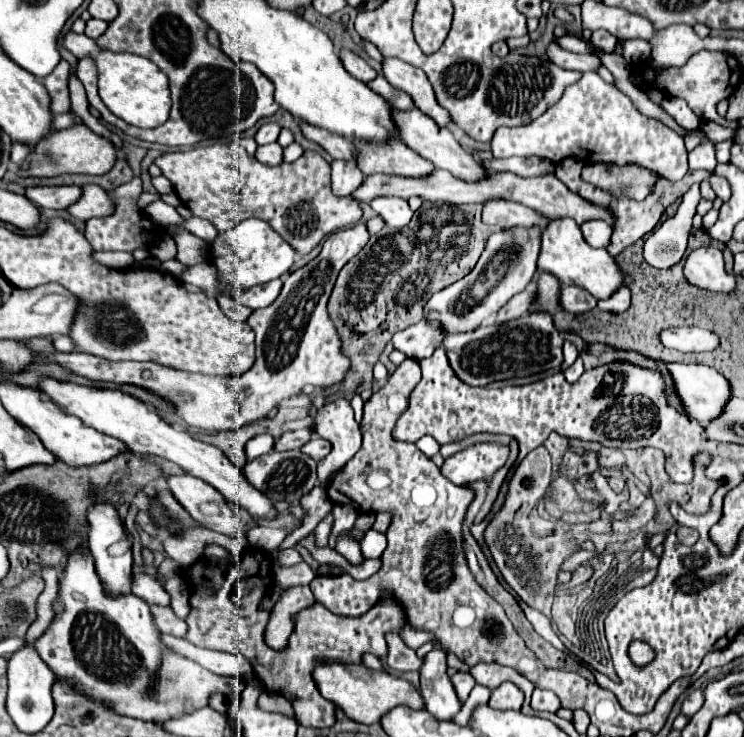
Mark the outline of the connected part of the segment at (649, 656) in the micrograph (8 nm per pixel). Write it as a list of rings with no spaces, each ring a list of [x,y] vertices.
[[[634,641],[628,649],[630,653],[630,659],[636,663],[636,665],[646,665],[654,659],[654,651],[644,643],[644,641]]]

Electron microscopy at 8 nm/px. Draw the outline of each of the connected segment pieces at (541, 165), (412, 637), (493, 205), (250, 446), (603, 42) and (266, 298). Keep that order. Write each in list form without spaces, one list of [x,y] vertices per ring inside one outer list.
[[[508,157],[508,159],[492,159],[484,161],[486,169],[490,171],[510,171],[520,177],[538,177],[538,175],[548,175],[550,169],[554,169],[552,161],[546,161],[542,157]]]
[[[406,625],[406,629],[402,629],[402,639],[404,639],[404,643],[406,643],[410,649],[418,649],[422,643],[432,641],[432,637],[430,637],[428,633],[412,631],[408,625]]]
[[[486,201],[482,219],[488,225],[500,225],[502,229],[512,229],[518,225],[542,225],[544,229],[546,223],[550,223],[550,219],[542,217],[534,209],[514,201]]]
[[[256,435],[246,443],[246,457],[248,457],[248,461],[252,461],[252,459],[256,459],[272,449],[274,449],[272,435]]]
[[[604,29],[594,31],[592,37],[590,37],[590,41],[592,41],[596,47],[604,49],[606,53],[612,53],[612,51],[614,51],[614,45],[616,45],[616,37],[614,37],[612,33],[606,33]]]
[[[274,279],[274,281],[268,281],[266,285],[254,285],[246,293],[242,293],[234,299],[238,299],[242,305],[246,305],[250,309],[260,309],[260,307],[270,305],[270,301],[274,301],[278,297],[280,289],[282,289],[282,279]]]

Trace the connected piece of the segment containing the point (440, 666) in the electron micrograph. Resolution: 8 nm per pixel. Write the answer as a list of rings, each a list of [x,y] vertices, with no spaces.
[[[432,649],[424,657],[424,665],[420,669],[420,693],[424,697],[424,709],[430,711],[436,719],[452,721],[460,711],[460,701],[456,691],[446,675],[446,653]]]

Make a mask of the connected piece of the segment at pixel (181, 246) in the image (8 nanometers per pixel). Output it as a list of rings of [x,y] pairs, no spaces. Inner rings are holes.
[[[180,233],[176,237],[176,245],[178,245],[178,255],[176,259],[184,265],[196,265],[200,261],[206,259],[206,241],[202,241],[200,237],[192,235],[192,233]]]

